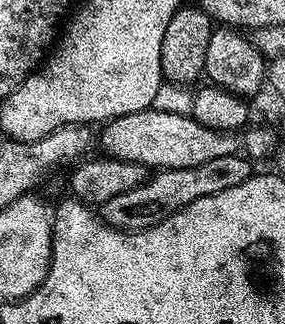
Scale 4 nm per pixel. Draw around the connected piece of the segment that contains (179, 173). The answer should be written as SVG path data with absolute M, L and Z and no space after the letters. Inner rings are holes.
M236 153L205 161L205 165L193 165L189 169L156 170L141 185L125 193L117 193L117 197L109 197L109 201L98 204L97 214L103 222L118 231L144 231L193 205L193 201L201 201L201 197L213 197L213 193L241 185L241 181L251 178L251 166L252 160L246 154Z

